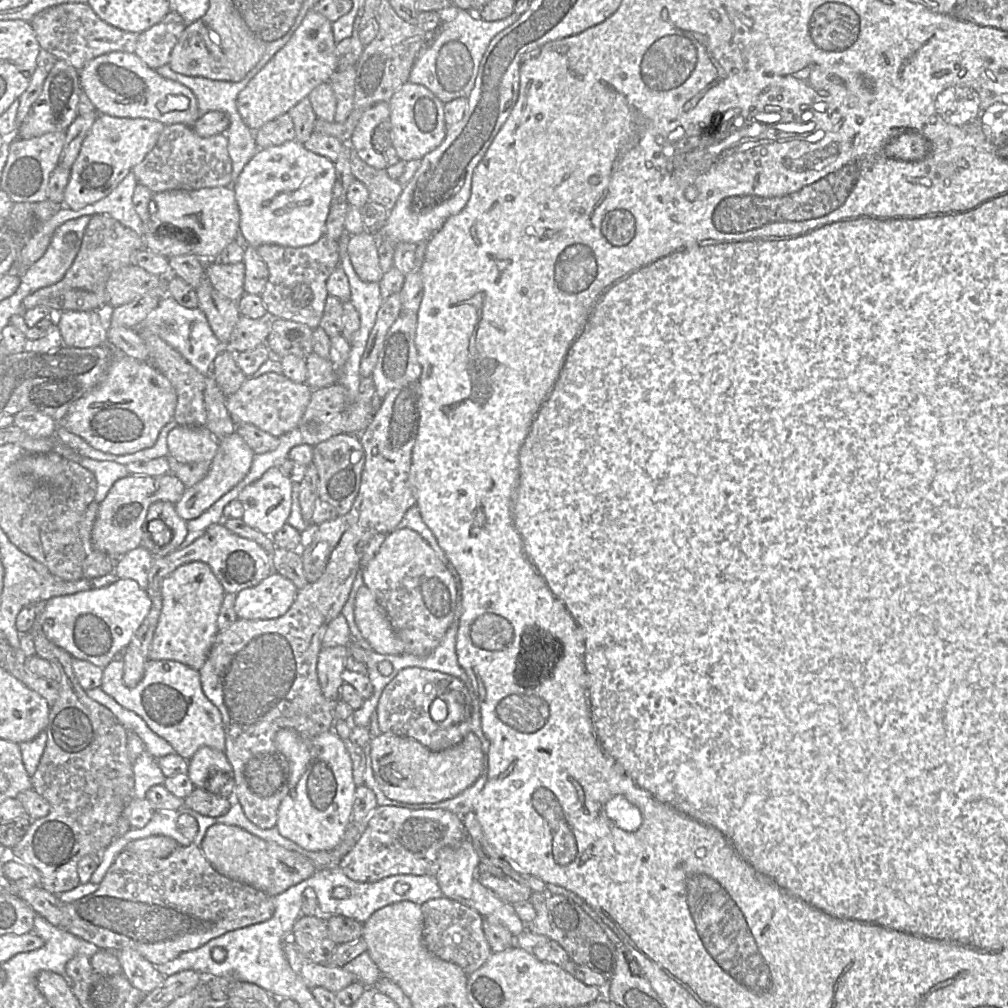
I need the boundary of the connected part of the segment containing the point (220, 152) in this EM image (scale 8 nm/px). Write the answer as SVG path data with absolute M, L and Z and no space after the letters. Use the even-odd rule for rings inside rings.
M181 123L165 125L156 145L131 172L137 183L148 187L153 194L167 190L233 187L232 162L225 132L200 137L192 127Z

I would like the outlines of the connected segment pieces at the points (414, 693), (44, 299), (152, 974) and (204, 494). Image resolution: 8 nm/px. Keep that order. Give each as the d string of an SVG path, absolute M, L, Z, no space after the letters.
M406 668L388 683L383 690L375 713L382 734L412 738L431 751L441 751L460 743L470 732L471 723L467 717L456 725L442 727L430 716L432 702L450 691L459 691L466 701L471 701L465 683L454 676L421 668Z
M93 215L89 221L79 251L65 273L57 283L43 287L23 300L24 312L36 306L45 306L58 314L74 311L101 310L107 306L106 283L110 275L130 265L133 252L144 248L143 237L132 229L108 215Z
M122 948L115 953L121 965L121 973L145 995L164 982L166 977L136 950Z
M235 431L218 441L217 452L204 478L192 487L186 488L182 497L175 504L178 516L186 522L199 517L219 498L245 478L250 470L254 455L253 450Z

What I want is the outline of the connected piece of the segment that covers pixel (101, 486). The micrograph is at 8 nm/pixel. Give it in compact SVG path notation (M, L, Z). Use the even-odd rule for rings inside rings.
M83 457L78 464L90 470L96 477L97 489L93 501L97 503L105 499L117 480L129 475L125 465L112 461L98 461Z

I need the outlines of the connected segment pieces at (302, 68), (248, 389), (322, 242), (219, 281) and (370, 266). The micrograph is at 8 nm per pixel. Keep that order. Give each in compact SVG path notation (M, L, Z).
M311 9L289 41L248 82L237 97L237 108L243 122L252 131L281 114L289 112L318 85L328 82L337 70L341 56L335 53L332 22Z
M268 372L247 378L240 388L226 397L226 407L235 425L247 423L275 437L297 428L311 398L312 390L305 383L296 383L283 373Z
M323 235L315 243L303 247L263 244L256 248L268 267L268 281L260 294L267 313L306 324L313 330L319 326L328 294L326 281L339 265L339 242Z
M209 260L205 264L205 272L213 288L220 295L238 303L245 293L245 265L242 261L234 264L221 264Z
M368 231L350 235L347 251L352 266L365 282L380 282L383 272L379 264L377 241Z

